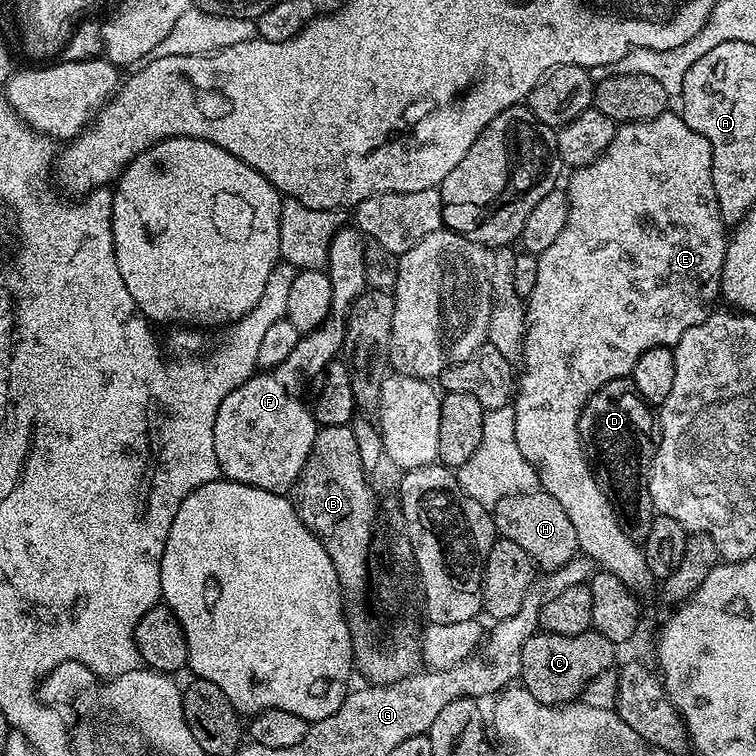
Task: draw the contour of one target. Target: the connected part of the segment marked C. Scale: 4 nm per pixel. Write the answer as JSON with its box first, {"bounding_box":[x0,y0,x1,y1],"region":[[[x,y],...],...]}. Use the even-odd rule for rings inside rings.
{"bounding_box":[518,630,617,706],"region":[[[540,630],[529,638],[526,646],[522,646],[518,680],[523,688],[534,694],[534,698],[538,698],[538,702],[560,706],[575,701],[591,680],[609,671],[617,663],[616,652],[617,645],[595,630],[582,634],[554,634]]]}

